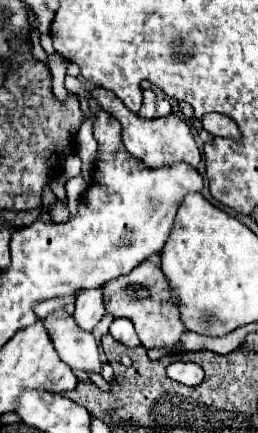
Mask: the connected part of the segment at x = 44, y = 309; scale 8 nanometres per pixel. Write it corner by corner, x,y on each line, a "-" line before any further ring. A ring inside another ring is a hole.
68,295
68,297
60,297
60,299
46,299
46,301
38,301
38,303
34,303
34,313
38,315
38,317
46,317
48,313
52,313
54,309
58,309
58,307
64,307
66,303
74,303
74,295

